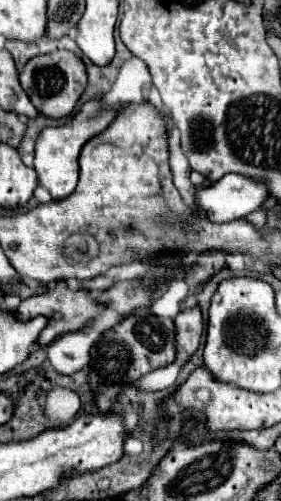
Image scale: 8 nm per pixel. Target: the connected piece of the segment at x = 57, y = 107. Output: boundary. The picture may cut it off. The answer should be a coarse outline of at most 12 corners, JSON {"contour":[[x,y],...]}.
{"contour":[[72,51],[32,57],[20,85],[46,117],[72,113],[88,73]]}

